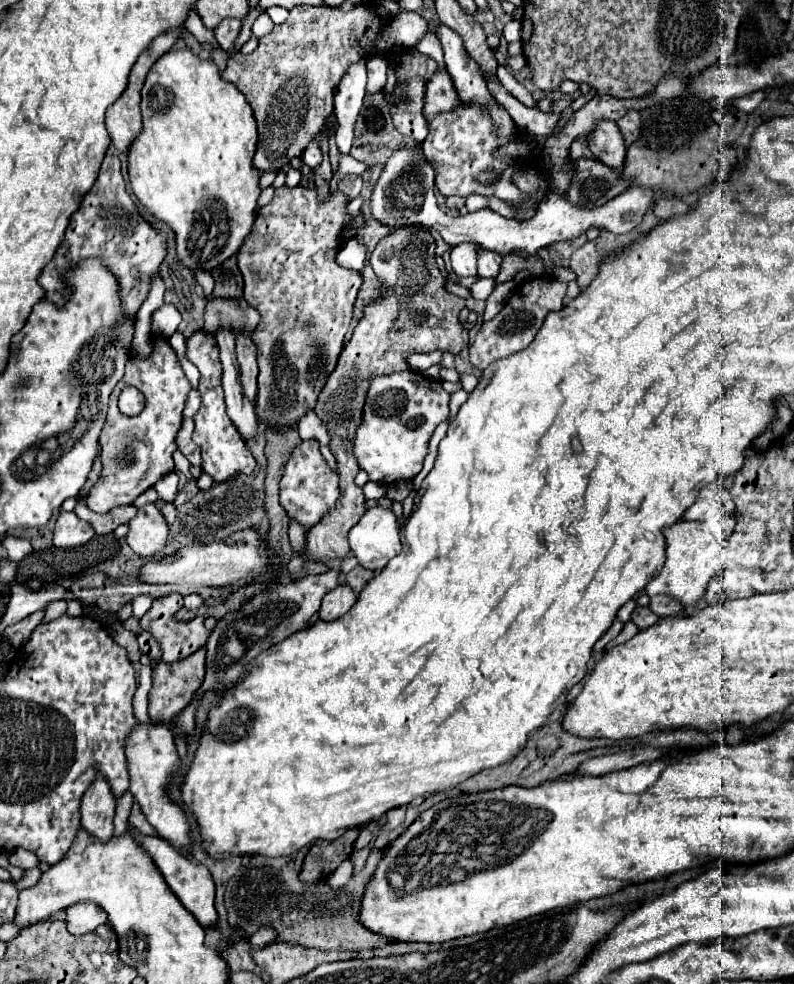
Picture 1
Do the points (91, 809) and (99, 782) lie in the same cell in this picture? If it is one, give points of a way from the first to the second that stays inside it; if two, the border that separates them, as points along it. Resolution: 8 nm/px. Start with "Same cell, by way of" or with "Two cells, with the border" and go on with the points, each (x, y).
Same cell, by way of (93, 796)

